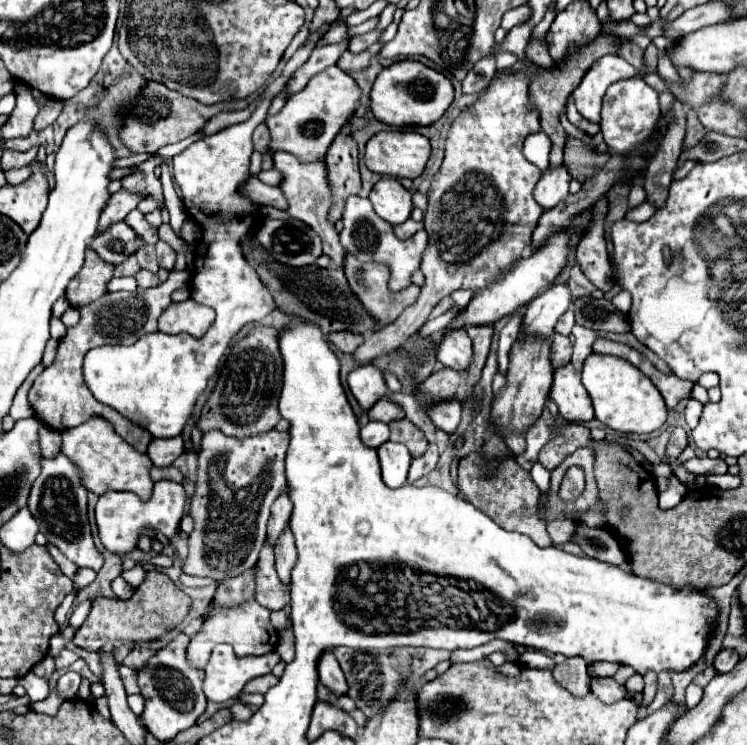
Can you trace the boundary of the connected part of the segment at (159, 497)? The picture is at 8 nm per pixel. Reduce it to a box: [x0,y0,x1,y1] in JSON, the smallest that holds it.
[96,481,186,555]

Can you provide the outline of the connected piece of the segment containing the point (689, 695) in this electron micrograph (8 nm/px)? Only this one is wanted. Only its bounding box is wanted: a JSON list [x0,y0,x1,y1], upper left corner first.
[686,683,702,709]

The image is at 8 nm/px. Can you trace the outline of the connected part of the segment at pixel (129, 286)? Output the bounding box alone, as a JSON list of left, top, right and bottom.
[108,277,138,291]

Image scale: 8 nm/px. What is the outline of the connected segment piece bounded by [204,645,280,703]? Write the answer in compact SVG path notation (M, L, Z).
M216 645L206 665L204 695L208 701L224 703L240 695L242 687L254 679L268 675L280 661L276 651L260 657L236 657L230 645Z

